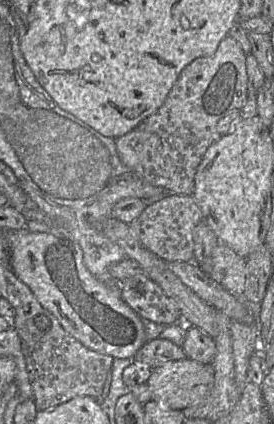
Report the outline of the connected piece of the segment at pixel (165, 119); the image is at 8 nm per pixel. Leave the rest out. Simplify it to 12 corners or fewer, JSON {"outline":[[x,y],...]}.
{"outline":[[227,35],[157,111],[115,139],[152,185],[192,196],[197,167],[241,110],[246,54]]}

